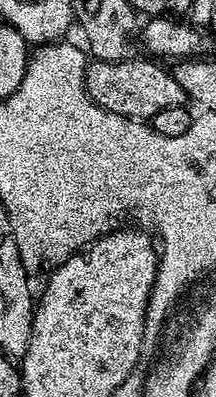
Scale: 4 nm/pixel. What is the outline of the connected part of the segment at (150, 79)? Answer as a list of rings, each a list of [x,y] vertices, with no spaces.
[[[149,57],[130,58],[119,63],[103,63],[93,61],[85,71],[85,89],[90,100],[111,113],[122,114],[123,117],[152,121],[159,109],[175,109],[186,106],[187,96],[183,85],[175,81],[168,70],[160,67],[160,62]]]

